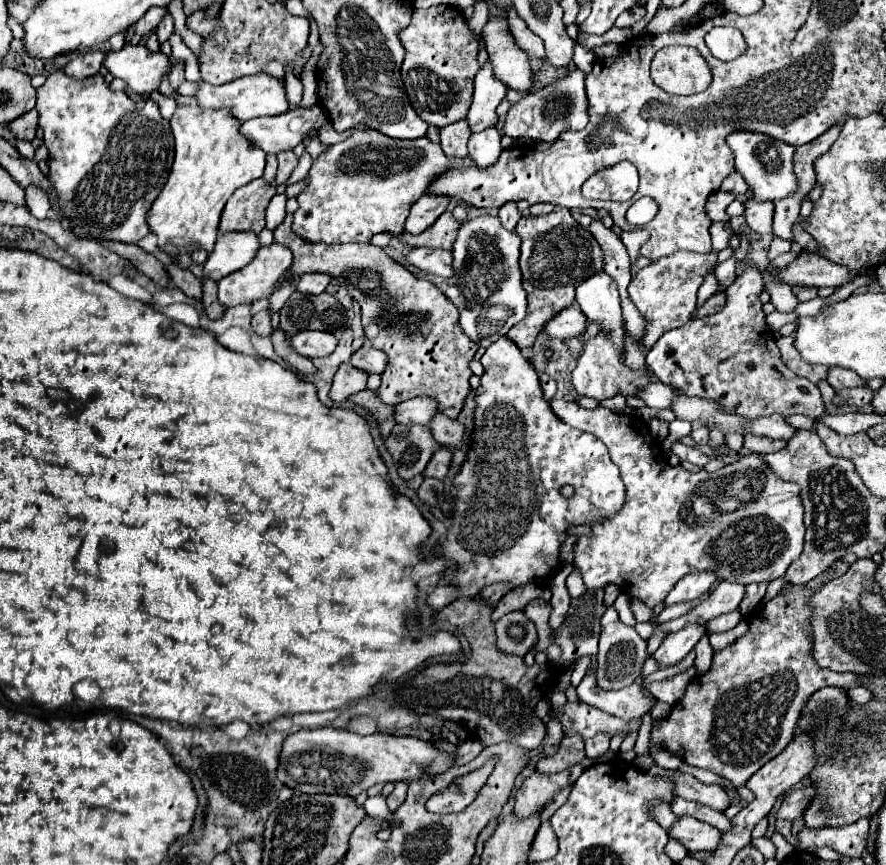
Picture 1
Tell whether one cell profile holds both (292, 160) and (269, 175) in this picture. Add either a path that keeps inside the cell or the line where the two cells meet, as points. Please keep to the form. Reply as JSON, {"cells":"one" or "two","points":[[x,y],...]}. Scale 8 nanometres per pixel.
{"cells":"two","points":[[275,183],[277,177],[277,168],[279,167],[279,162],[277,160],[276,155]]}

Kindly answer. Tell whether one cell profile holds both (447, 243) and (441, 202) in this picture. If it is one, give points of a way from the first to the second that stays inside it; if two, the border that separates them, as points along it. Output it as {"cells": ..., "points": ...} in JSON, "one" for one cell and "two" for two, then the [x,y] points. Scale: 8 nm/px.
{"cells":"two","points":[[404,231],[414,235],[421,234],[429,226],[432,226],[435,220],[447,210]]}

